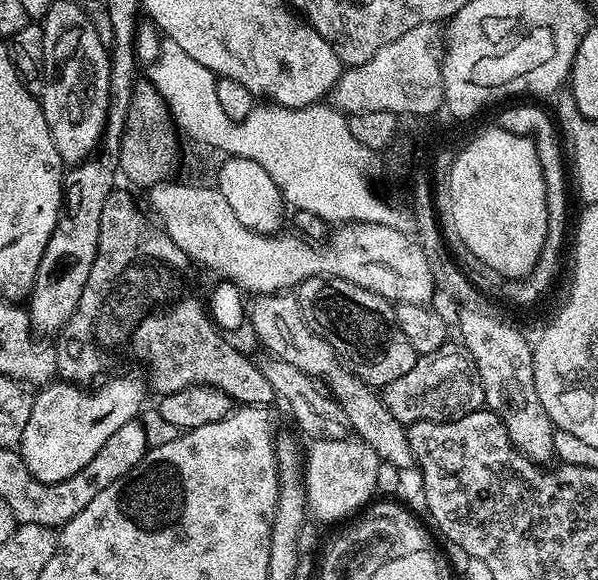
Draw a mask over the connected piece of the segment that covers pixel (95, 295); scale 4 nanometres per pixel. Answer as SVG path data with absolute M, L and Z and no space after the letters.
M115 190L108 194L108 202L104 202L104 210L100 213L100 242L96 246L96 262L92 262L88 283L84 285L84 294L80 294L80 302L72 318L68 318L56 336L58 376L71 384L86 386L97 381L113 360L131 356L146 364L145 379L153 391L154 388L158 391L159 397L179 392L192 384L204 384L207 388L219 388L239 405L270 406L276 400L271 383L257 369L253 359L224 342L222 332L210 318L203 297L198 297L190 289L186 271L192 268L192 261L161 227L147 220L138 213L128 193Z

